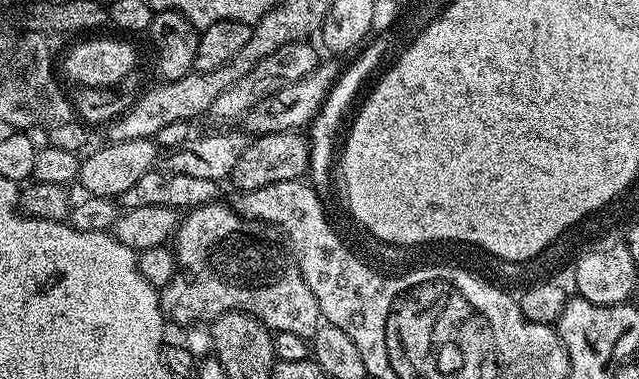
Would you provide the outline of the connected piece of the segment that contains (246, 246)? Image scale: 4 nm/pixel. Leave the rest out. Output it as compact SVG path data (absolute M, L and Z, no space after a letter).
M216 200L190 209L182 215L175 229L173 249L177 269L173 280L159 290L159 307L163 309L164 319L168 323L176 322L180 328L188 328L195 323L210 324L225 312L243 310L261 320L272 332L293 332L296 336L314 339L321 325L317 296L313 296L309 284L305 284L299 262L282 233L267 222L244 218L238 210L221 203Z

